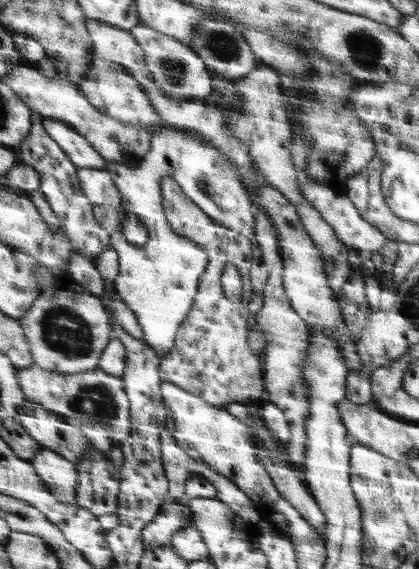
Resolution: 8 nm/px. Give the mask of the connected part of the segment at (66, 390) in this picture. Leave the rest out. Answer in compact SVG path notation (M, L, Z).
M36 364L23 367L20 373L19 367L16 369L20 385L24 385L24 393L28 393L26 400L42 404L46 409L72 421L72 425L80 425L80 429L83 429L96 449L108 454L114 447L120 447L124 439L128 439L131 415L127 393L120 377L112 377L98 369L78 375L62 375L44 371Z

